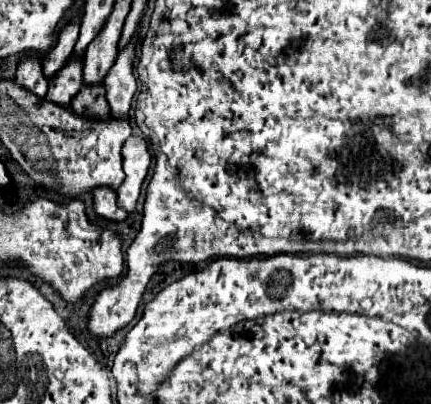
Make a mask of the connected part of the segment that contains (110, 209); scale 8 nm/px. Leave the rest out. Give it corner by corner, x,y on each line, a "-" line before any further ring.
105,188
93,190
93,212
99,218
111,220
111,222
123,222
127,218
123,210
117,210
117,194

